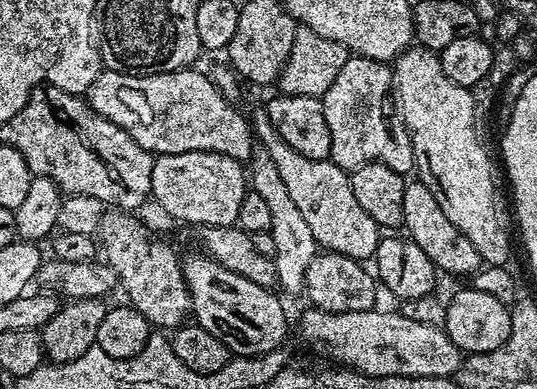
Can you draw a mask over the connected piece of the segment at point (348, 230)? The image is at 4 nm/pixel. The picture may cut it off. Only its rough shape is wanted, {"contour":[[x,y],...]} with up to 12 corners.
{"contour":[[272,127],[252,131],[328,253],[369,262],[380,226],[335,161],[309,161]]}

